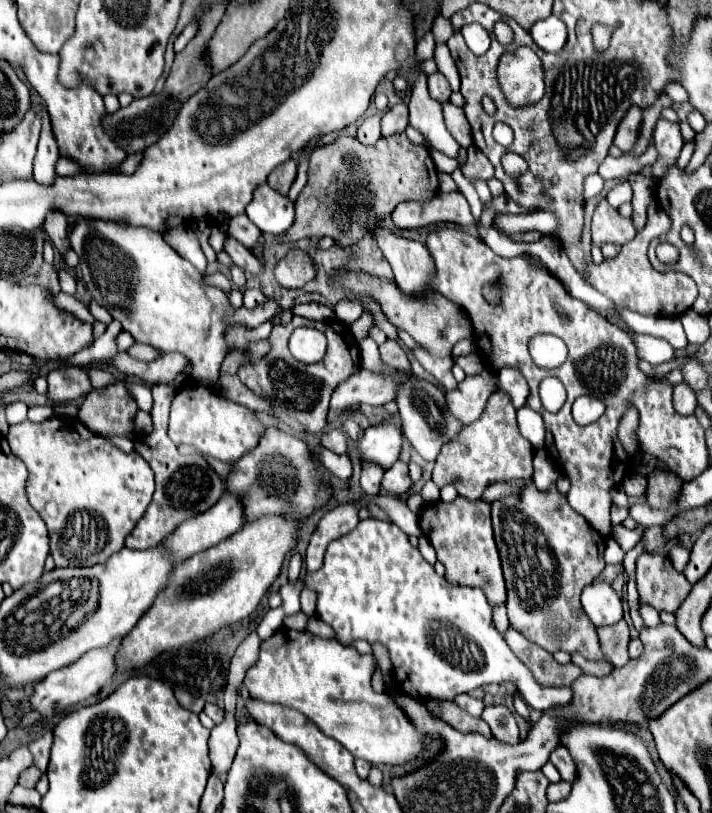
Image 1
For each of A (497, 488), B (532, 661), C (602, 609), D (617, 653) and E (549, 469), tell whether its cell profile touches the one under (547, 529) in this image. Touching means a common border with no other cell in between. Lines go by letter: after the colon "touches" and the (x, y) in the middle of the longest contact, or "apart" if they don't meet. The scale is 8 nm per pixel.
A: touches (508, 495)
B: touches (531, 640)
C: touches (583, 607)
D: touches (600, 647)
E: touches (539, 488)

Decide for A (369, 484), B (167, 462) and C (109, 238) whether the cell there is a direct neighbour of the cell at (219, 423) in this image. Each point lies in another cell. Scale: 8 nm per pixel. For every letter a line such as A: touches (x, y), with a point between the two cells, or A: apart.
A: apart
B: touches (168, 421)
C: touches (200, 383)

